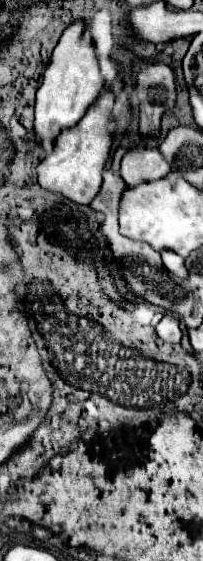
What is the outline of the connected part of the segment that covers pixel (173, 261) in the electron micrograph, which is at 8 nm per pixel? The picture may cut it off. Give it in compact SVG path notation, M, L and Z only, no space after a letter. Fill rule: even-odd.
M162 250L160 254L162 254L162 260L164 260L166 268L170 268L170 270L174 270L178 276L182 276L182 270L184 270L184 260L182 260L182 256L174 254L172 250Z

